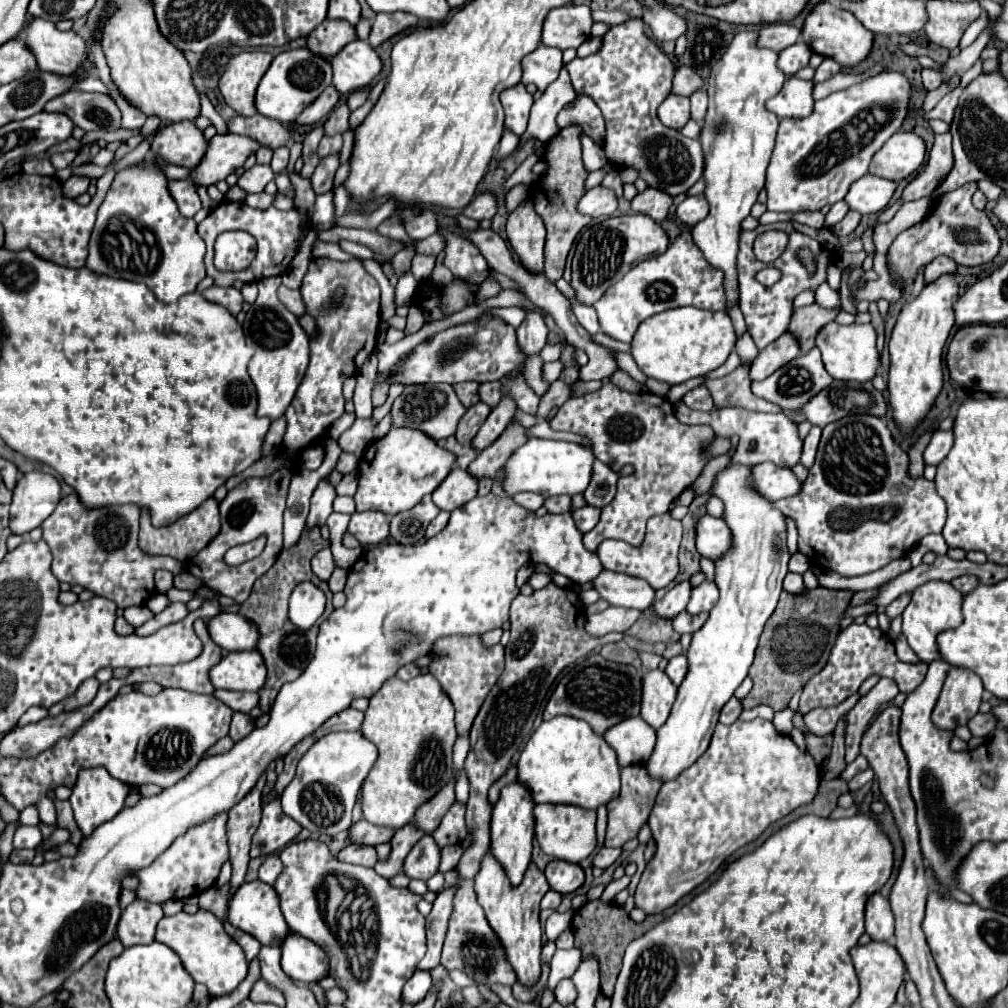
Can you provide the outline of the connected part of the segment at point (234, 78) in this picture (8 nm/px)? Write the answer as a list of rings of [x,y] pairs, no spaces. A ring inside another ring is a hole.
[[[241,52],[229,60],[229,66],[219,78],[219,90],[227,106],[241,116],[257,114],[253,94],[273,56],[269,52]]]

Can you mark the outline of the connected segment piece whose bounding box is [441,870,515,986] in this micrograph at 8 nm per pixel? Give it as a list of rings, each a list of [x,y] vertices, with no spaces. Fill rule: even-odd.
[[[449,870],[449,872],[445,872],[445,886],[443,888],[455,888],[455,898],[453,898],[453,914],[449,918],[449,926],[447,926],[447,934],[445,934],[441,964],[447,970],[461,970],[461,972],[469,974],[479,984],[513,986],[515,972],[509,966],[503,946],[497,942],[495,932],[487,924],[483,908],[477,904],[473,880],[459,880],[457,870]]]

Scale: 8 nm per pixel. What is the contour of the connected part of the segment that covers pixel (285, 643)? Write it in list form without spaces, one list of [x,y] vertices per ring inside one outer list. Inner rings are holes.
[[[305,528],[303,532],[301,532],[301,538],[299,538],[299,542],[295,544],[295,546],[291,546],[291,548],[287,548],[287,550],[283,550],[281,554],[279,554],[279,558],[277,558],[277,562],[273,564],[273,568],[265,574],[265,576],[261,576],[257,582],[255,582],[255,586],[253,586],[253,590],[251,590],[251,596],[241,604],[241,608],[239,608],[239,614],[241,616],[245,616],[245,618],[249,618],[253,624],[257,624],[257,630],[259,630],[259,640],[257,640],[257,650],[259,650],[259,654],[265,658],[265,666],[267,666],[267,680],[265,680],[265,686],[259,690],[259,708],[267,714],[269,710],[271,710],[271,706],[273,706],[273,700],[275,700],[275,696],[277,696],[277,692],[279,692],[279,688],[283,686],[283,684],[287,684],[287,682],[291,682],[291,680],[295,680],[295,678],[299,678],[301,676],[301,672],[303,672],[303,668],[309,664],[309,660],[313,658],[313,652],[315,652],[315,640],[317,640],[317,632],[319,632],[319,624],[333,612],[333,606],[331,606],[331,592],[329,592],[329,588],[327,588],[327,582],[319,582],[319,578],[311,572],[311,558],[321,550],[321,548],[327,548],[329,546],[329,542],[327,540],[323,540],[321,538],[321,534],[319,534],[319,528],[315,528],[315,530],[309,530],[309,528]],[[303,580],[309,580],[309,582],[313,582],[315,586],[319,586],[323,592],[329,592],[329,606],[327,606],[327,610],[325,610],[325,614],[323,614],[323,618],[311,628],[311,630],[297,630],[291,622],[289,622],[289,618],[287,618],[287,600],[289,600],[289,594],[293,592],[293,588],[299,584],[299,582],[303,582]]]

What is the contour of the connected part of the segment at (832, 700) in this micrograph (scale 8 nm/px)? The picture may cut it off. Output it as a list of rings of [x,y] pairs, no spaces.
[[[851,624],[849,628],[841,630],[841,634],[837,636],[837,642],[831,650],[831,656],[829,656],[825,668],[805,684],[801,700],[799,700],[799,708],[775,712],[775,718],[773,718],[775,730],[781,734],[789,734],[793,730],[793,716],[795,714],[805,716],[807,712],[811,712],[815,708],[829,708],[829,706],[841,704],[851,694],[855,694],[859,690],[859,686],[871,674],[893,678],[903,694],[911,694],[923,682],[923,678],[927,674],[927,666],[923,662],[917,662],[917,664],[901,662],[895,654],[893,640],[885,632],[881,632],[879,628],[871,630],[867,624]]]

